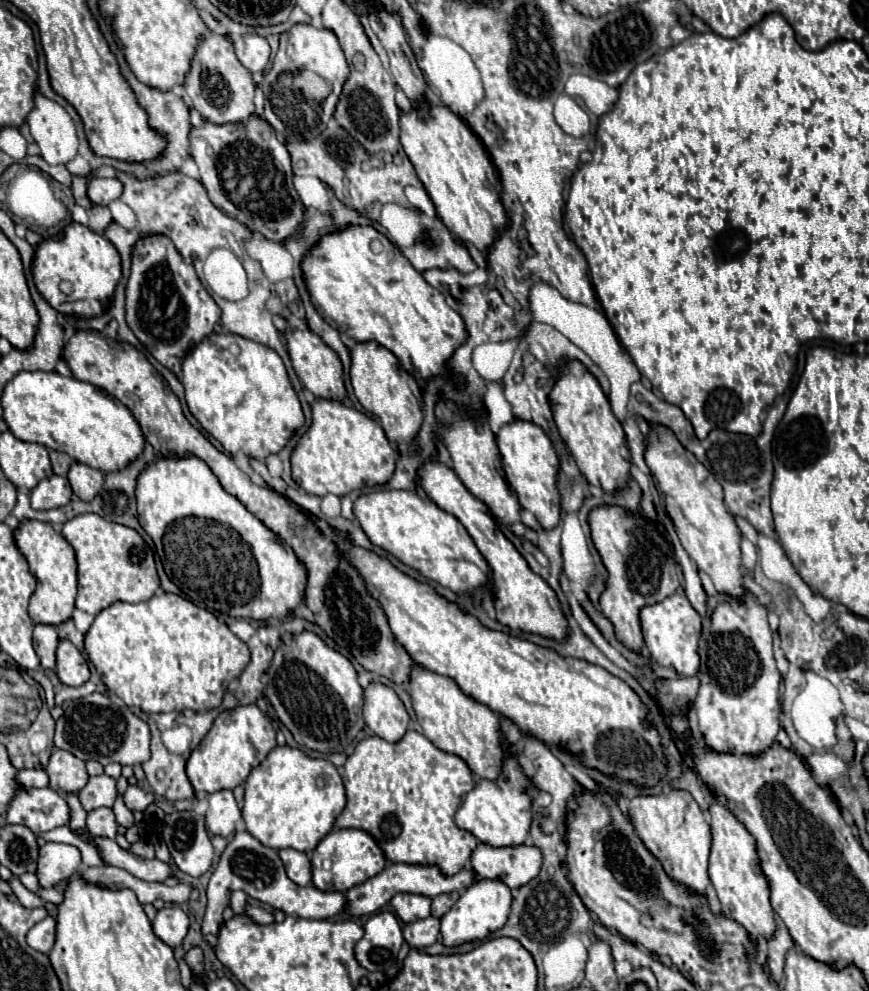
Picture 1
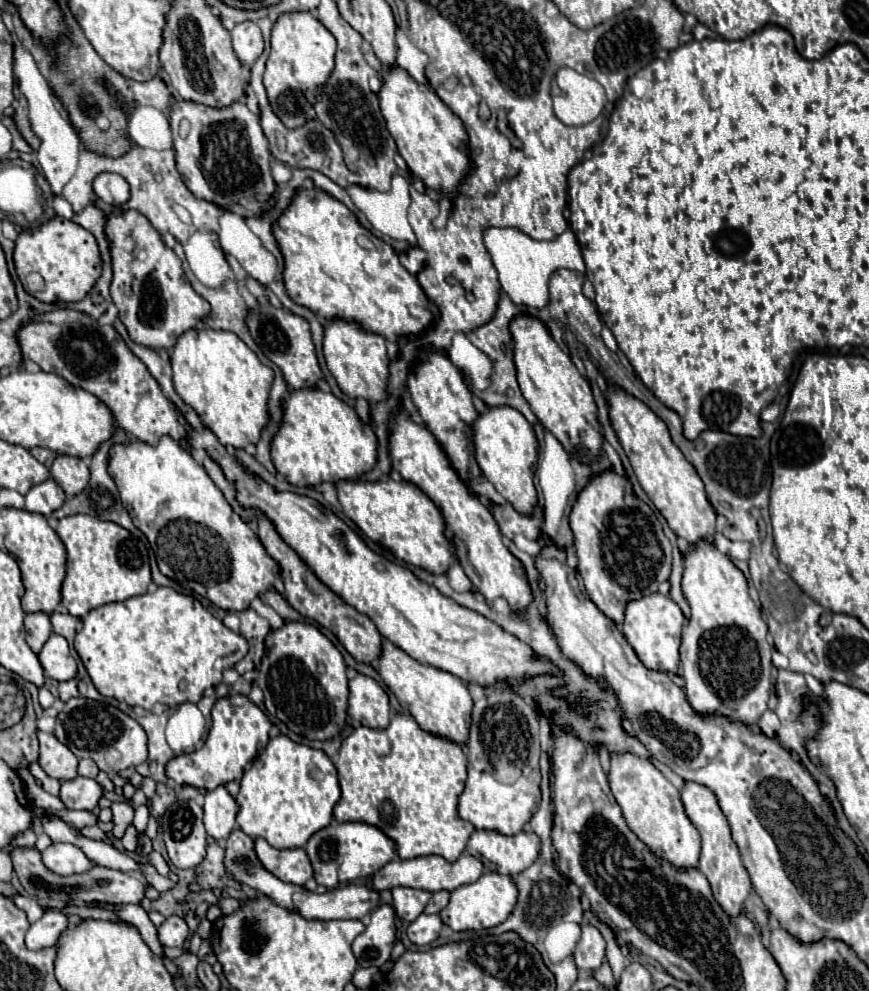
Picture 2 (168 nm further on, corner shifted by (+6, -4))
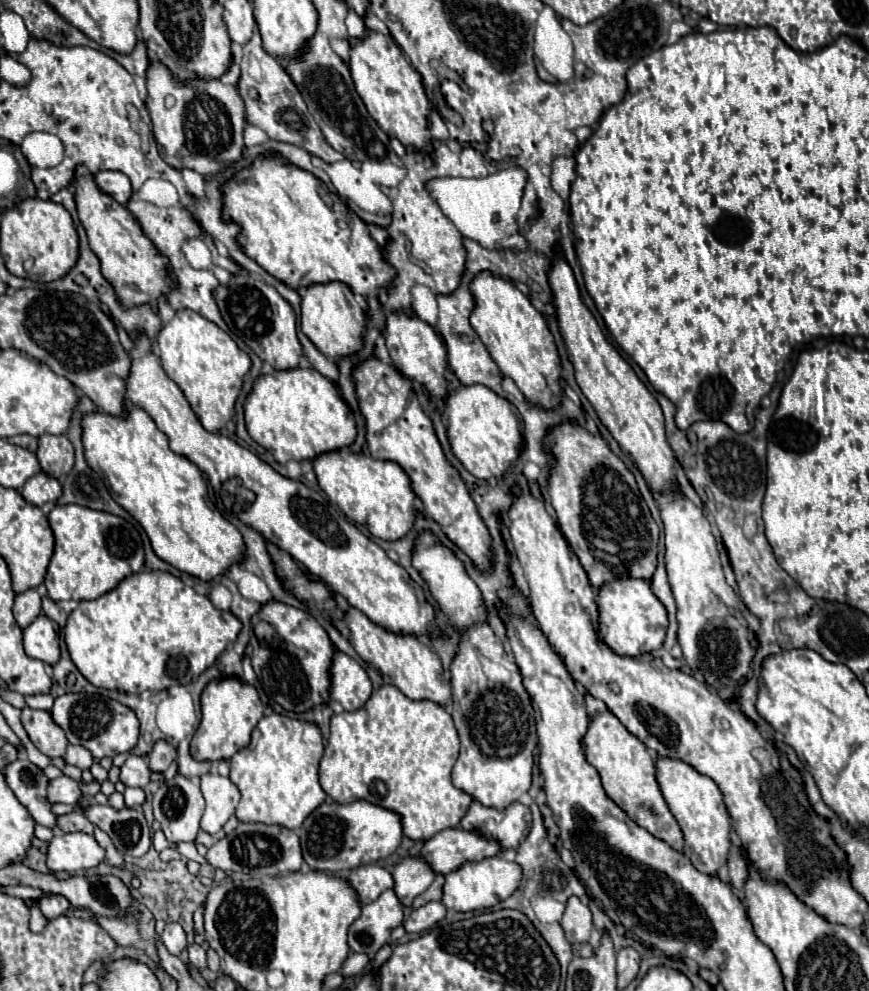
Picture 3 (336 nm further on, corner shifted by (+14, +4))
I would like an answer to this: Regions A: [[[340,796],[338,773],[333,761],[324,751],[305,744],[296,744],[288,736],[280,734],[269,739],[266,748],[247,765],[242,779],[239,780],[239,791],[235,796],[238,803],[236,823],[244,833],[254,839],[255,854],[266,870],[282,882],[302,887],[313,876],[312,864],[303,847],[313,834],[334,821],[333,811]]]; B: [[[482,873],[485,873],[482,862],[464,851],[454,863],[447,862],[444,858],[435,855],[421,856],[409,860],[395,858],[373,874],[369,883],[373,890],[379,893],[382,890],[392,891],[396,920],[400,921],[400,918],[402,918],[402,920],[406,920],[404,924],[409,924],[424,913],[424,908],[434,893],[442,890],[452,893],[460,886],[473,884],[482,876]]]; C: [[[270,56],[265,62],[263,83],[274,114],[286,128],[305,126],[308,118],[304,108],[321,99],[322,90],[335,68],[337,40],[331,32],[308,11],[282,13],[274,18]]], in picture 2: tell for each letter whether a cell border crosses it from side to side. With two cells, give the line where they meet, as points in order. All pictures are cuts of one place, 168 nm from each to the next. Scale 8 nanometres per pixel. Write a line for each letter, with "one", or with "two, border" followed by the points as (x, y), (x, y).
A: two, border (254, 839), (256, 837), (263, 837), (277, 849), (302, 848)
B: two, border (391, 890), (395, 886), (401, 885), (423, 889), (432, 894)
C: one

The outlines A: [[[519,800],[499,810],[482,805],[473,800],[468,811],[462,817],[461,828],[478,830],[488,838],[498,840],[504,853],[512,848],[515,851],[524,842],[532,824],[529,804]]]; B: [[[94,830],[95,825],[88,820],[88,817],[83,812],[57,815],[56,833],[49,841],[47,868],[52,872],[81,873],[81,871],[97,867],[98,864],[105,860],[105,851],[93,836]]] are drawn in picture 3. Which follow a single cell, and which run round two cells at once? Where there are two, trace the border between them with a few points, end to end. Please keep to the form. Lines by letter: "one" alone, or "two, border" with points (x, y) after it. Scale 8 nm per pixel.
A: one
B: two, border (56, 832), (82, 831), (92, 834)

